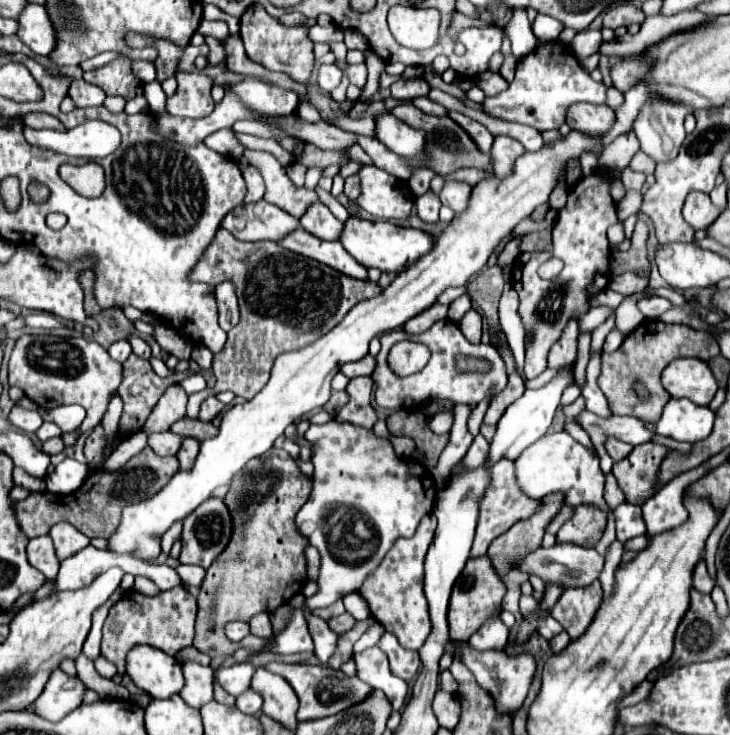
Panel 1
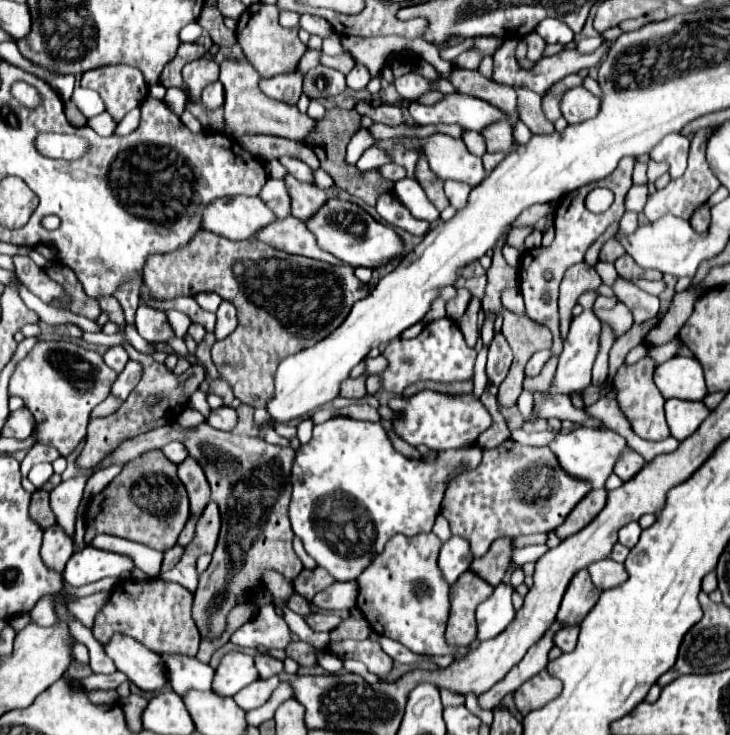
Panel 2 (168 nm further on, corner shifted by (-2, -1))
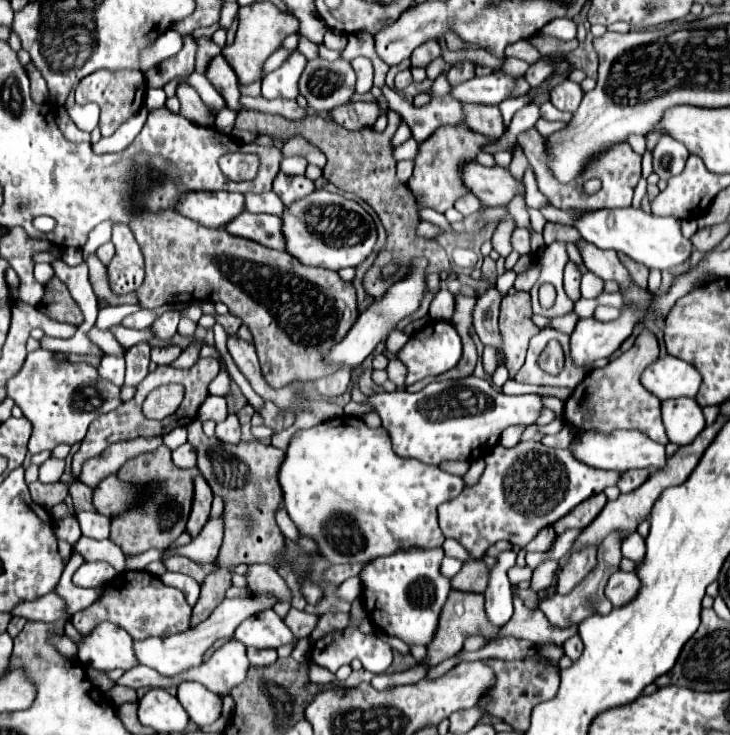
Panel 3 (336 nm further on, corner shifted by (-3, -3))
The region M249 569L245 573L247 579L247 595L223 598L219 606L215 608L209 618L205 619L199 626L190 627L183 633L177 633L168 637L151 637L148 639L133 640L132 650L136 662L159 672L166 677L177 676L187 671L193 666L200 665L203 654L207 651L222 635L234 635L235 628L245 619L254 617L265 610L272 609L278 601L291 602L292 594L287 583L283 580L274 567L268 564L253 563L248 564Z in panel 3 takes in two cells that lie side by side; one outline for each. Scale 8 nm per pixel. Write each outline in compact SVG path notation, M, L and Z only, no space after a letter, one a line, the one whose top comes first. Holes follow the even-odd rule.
M260 563L248 565L249 569L244 576L247 579L247 593L261 592L261 594L275 595L278 601L292 601L292 591L274 567Z
M247 593L246 596L223 598L219 606L215 608L209 618L205 619L199 626L190 627L183 633L177 633L168 637L151 637L148 639L133 640L132 650L136 662L159 672L166 677L177 676L187 671L193 666L200 665L203 654L207 651L222 635L234 635L235 628L245 619L254 617L265 610L272 609L278 603L275 595L258 593Z

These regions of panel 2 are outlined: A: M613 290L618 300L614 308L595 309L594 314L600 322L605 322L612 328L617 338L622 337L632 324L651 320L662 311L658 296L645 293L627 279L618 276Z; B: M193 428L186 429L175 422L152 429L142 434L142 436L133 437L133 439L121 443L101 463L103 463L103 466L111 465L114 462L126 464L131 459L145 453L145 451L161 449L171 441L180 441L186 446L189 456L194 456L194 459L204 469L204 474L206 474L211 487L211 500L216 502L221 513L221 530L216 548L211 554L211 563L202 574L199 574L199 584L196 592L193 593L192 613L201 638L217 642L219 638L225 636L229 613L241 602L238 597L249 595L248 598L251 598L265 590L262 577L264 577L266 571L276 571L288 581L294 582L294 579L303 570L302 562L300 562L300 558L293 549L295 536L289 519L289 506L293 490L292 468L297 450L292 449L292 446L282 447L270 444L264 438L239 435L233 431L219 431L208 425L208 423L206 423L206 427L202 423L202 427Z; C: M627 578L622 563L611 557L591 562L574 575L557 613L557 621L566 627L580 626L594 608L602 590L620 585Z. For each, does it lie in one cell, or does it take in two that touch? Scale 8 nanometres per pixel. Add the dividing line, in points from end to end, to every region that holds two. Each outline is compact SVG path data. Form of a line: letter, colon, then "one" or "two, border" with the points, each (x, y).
A: two, border (618, 301), (631, 312), (634, 323)
B: one
C: two, border (585, 567), (591, 581), (601, 590)

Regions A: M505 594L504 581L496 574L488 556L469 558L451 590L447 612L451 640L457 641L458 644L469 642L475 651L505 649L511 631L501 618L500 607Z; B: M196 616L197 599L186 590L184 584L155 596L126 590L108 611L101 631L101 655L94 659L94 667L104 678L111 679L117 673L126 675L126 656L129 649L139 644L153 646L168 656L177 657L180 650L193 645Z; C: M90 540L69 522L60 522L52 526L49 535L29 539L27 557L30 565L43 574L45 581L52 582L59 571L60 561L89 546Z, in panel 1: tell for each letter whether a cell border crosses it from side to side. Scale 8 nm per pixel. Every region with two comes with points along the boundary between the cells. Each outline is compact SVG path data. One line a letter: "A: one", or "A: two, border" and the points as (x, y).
A: two, border (499, 610), (491, 614), (467, 641)
B: two, border (100, 655), (107, 658), (116, 667), (117, 672)
C: two, border (49, 534), (56, 558), (59, 561)

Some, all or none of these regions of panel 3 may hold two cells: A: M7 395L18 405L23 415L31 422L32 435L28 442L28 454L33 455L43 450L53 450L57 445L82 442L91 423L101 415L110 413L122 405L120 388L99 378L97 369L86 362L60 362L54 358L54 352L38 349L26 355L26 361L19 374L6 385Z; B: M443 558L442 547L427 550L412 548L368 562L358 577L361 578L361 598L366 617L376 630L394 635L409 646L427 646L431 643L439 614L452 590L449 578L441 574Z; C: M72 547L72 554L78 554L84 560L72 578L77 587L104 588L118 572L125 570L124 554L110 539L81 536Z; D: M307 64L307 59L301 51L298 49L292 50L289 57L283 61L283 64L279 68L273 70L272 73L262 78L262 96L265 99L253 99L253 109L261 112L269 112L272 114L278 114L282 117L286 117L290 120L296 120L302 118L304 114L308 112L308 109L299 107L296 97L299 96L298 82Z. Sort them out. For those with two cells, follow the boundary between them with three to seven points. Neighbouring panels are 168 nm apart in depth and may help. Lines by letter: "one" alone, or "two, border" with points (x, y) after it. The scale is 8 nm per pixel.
A: one
B: one
C: two, border (84, 562), (108, 562), (117, 572)
D: two, border (265, 99), (276, 97), (295, 99)

